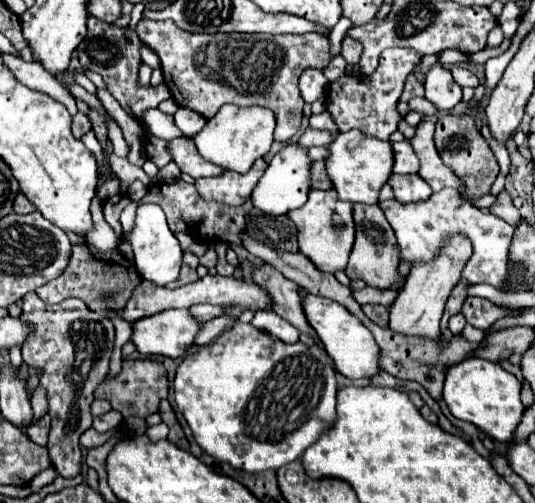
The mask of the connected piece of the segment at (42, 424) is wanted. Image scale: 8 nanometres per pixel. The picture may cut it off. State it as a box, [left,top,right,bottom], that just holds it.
[27,416,49,446]

